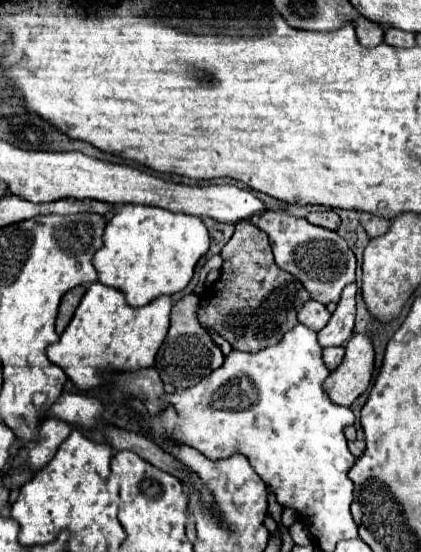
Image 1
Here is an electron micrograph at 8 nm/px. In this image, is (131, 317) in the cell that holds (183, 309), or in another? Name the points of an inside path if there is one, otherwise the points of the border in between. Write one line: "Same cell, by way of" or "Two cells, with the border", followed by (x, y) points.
Two cells, with the border (154, 366), (158, 350), (166, 339), (166, 334), (170, 327), (173, 303)

